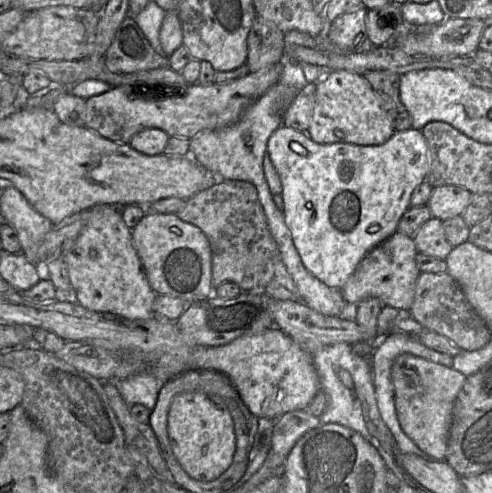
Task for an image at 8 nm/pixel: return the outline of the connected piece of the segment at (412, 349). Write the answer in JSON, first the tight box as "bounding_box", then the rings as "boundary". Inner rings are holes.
{"bounding_box":[371,330,453,461],"boundary":[[[392,330],[390,333],[386,334],[377,343],[376,349],[371,357],[371,365],[372,365],[372,371],[373,371],[373,377],[374,377],[374,387],[375,387],[378,409],[385,424],[390,429],[391,433],[393,434],[398,444],[399,450],[402,453],[415,454],[428,461],[434,460],[432,457],[430,457],[425,452],[423,452],[414,443],[414,441],[411,440],[404,433],[397,417],[396,408],[395,408],[394,385],[393,385],[392,378],[391,378],[391,367],[392,367],[394,359],[398,355],[403,354],[403,353],[410,353],[412,355],[422,357],[434,363],[442,364],[448,367],[452,367],[453,357],[449,354],[442,353],[434,349],[428,348],[427,346],[422,344],[416,338],[416,336],[410,335],[402,331],[398,331],[398,330]]]}

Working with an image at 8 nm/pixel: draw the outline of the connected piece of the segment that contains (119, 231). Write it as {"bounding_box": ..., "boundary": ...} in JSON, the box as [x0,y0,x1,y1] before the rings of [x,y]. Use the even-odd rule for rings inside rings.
{"bounding_box":[62,204,156,320],"boundary":[[[99,204],[91,208],[91,219],[82,229],[74,245],[62,256],[77,302],[84,308],[97,312],[110,312],[120,317],[139,320],[154,316],[152,309],[156,293],[151,288],[141,260],[133,245],[131,229],[123,220],[120,207]]]}

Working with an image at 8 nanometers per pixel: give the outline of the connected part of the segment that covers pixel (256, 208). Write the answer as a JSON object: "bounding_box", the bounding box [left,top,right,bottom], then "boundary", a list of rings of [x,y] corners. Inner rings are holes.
{"bounding_box":[178,181,280,292],"boundary":[[[220,181],[186,201],[178,217],[202,230],[212,251],[212,284],[235,282],[242,292],[264,292],[280,257],[256,187],[246,181]]]}

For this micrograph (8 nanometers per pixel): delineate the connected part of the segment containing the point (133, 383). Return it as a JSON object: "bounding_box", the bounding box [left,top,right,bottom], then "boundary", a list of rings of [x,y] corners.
{"bounding_box":[111,372,165,410],"boundary":[[[142,372],[124,380],[111,382],[117,385],[121,396],[129,406],[142,404],[150,410],[154,408],[158,393],[165,383],[149,372]]]}

